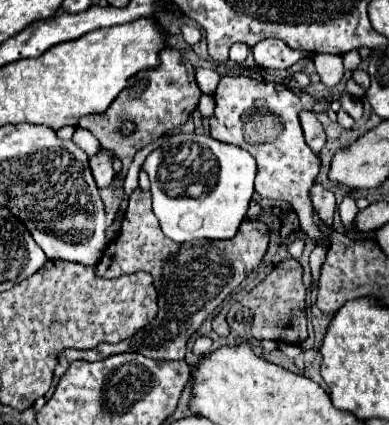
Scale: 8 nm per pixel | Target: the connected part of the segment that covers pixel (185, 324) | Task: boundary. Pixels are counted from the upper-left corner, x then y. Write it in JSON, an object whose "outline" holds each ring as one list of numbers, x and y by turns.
{"outline":[[134,190,128,200,126,216,116,240,108,244,104,256,96,264,100,278,118,278,124,274,136,274,140,270,154,276,158,290,158,318,148,324,134,338,126,338,118,344,98,344,92,350,66,348,58,356,54,374,62,376,74,360,100,360,120,352,140,352,154,360,184,360,186,344,190,336,202,326,202,322,214,314,214,310,232,294,232,290,262,262,268,248,268,226,260,220,246,218,236,236,230,240,202,240,176,244,160,232,160,224,152,212,150,192]]}

